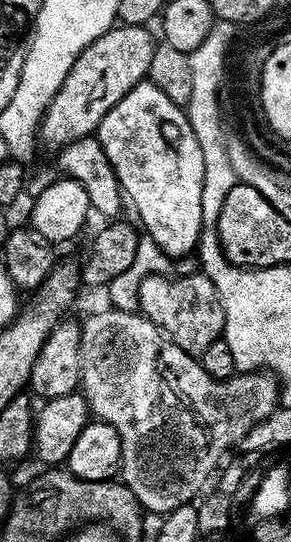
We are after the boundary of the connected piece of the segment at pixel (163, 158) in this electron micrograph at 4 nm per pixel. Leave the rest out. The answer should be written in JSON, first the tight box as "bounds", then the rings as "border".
{"bounds":[102,81,206,259],"border":[[[145,81],[133,89],[121,103],[117,103],[111,112],[112,121],[108,125],[108,136],[102,142],[110,161],[116,165],[120,175],[120,186],[126,189],[130,203],[136,206],[142,222],[148,226],[148,235],[165,251],[165,256],[173,255],[180,259],[197,250],[200,236],[205,234],[202,215],[202,191],[206,181],[206,161],[204,147],[196,135],[194,123],[184,116],[185,108],[170,101],[166,93],[155,82]]]}

